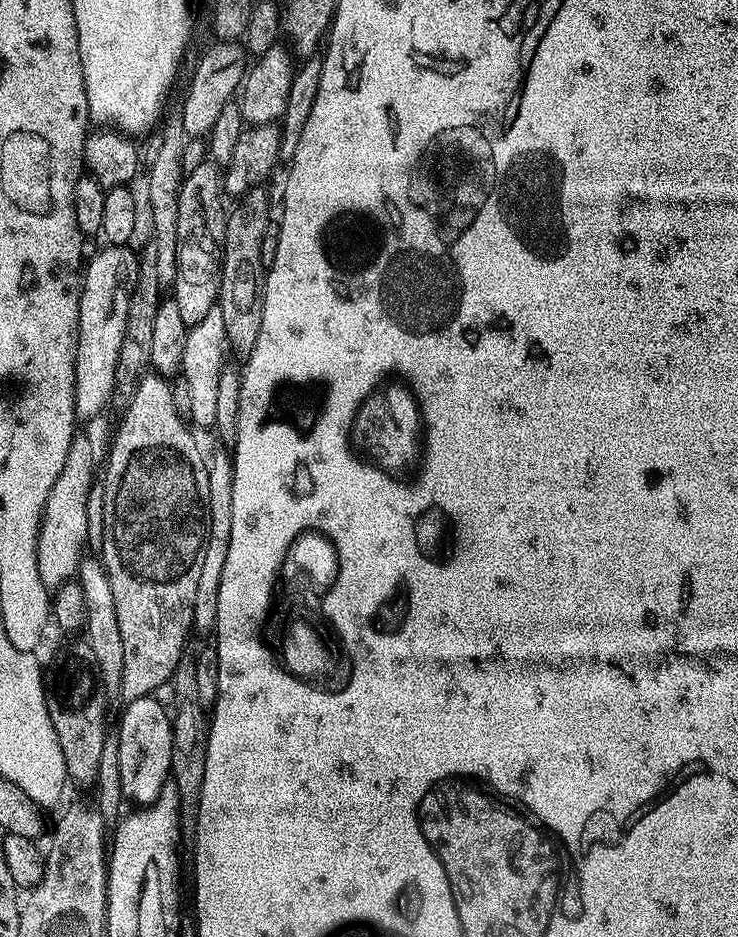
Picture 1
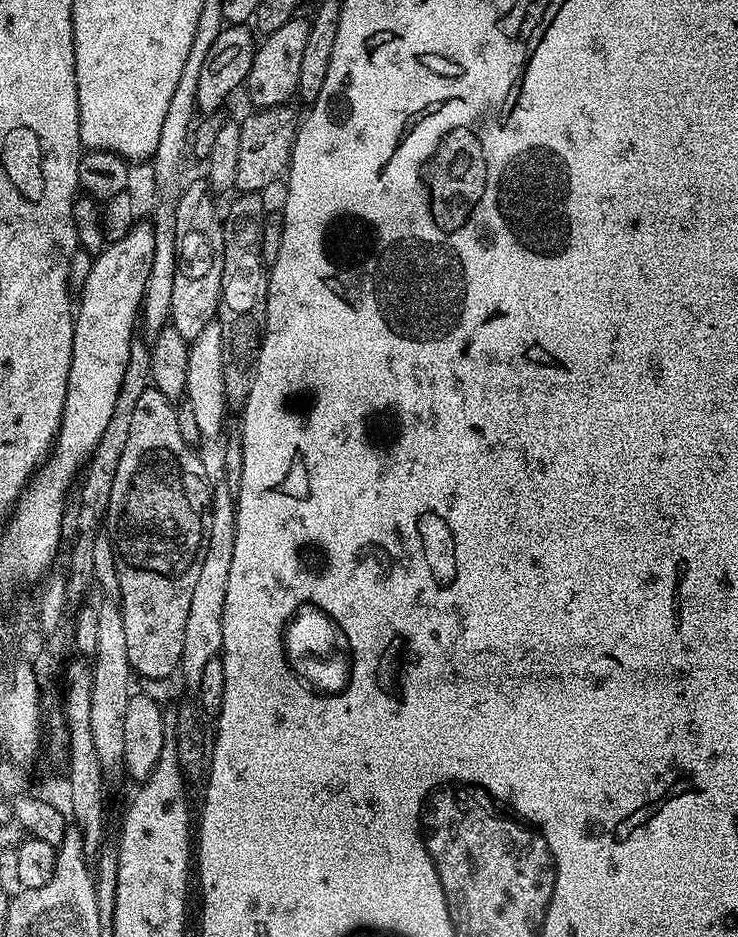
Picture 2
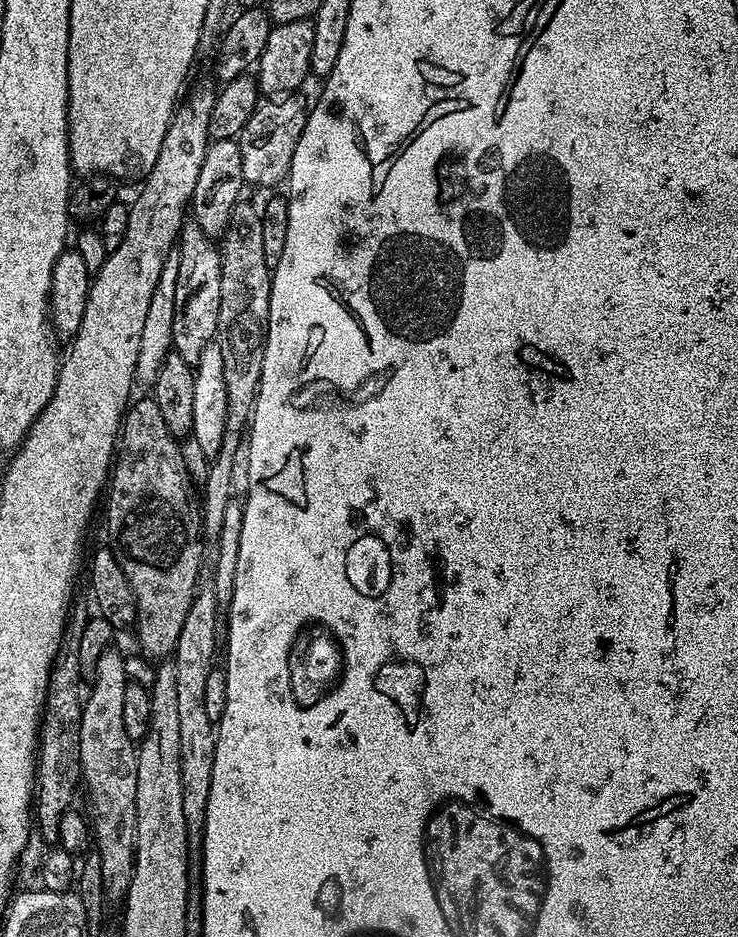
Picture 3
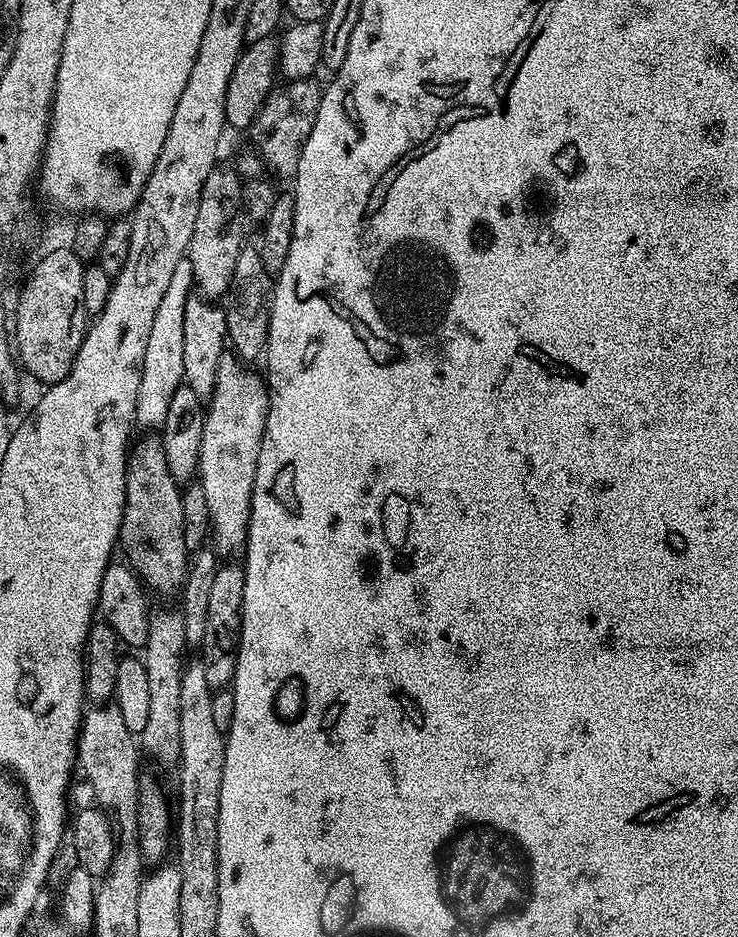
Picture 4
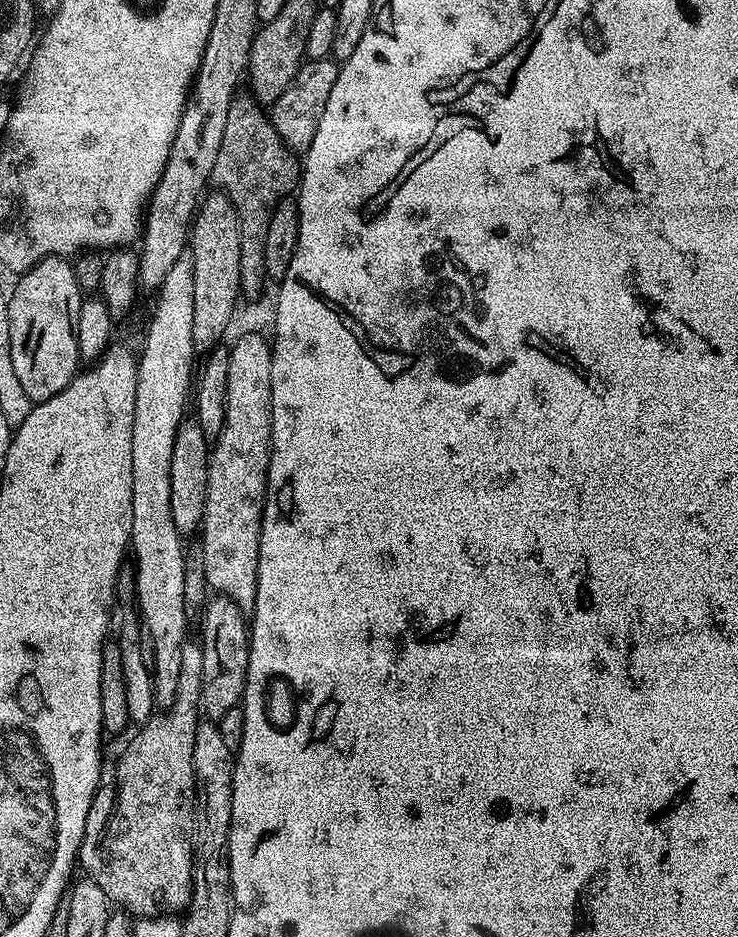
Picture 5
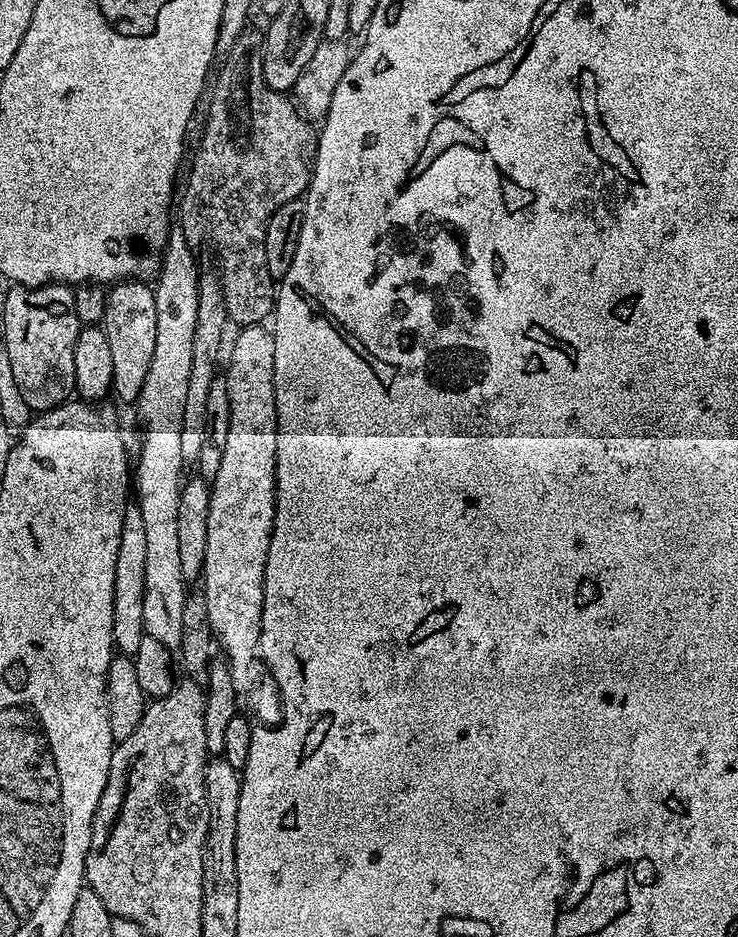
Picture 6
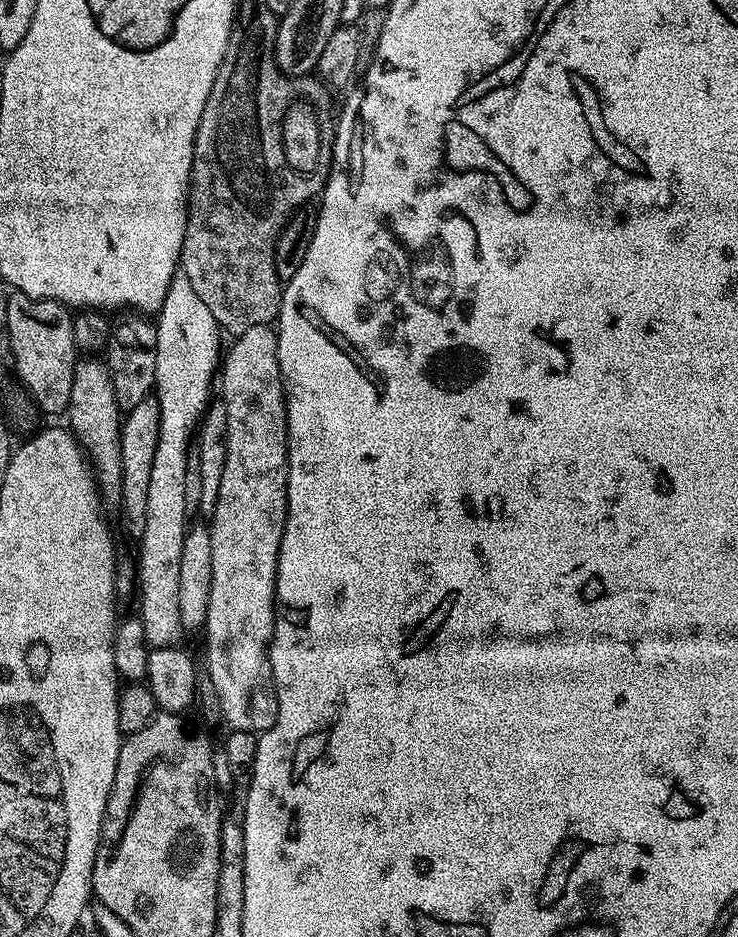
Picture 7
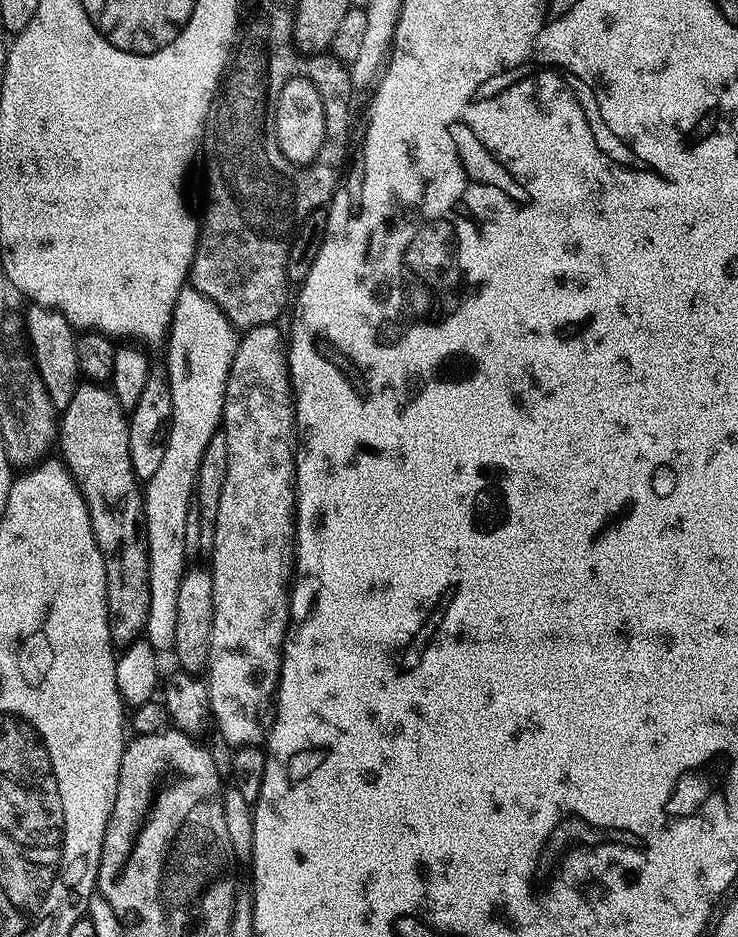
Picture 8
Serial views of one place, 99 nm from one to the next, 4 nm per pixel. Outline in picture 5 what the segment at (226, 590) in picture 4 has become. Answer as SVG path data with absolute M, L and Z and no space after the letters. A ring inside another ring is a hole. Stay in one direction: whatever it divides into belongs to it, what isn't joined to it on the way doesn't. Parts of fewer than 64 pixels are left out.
M219 594L211 598L202 614L199 633L203 648L200 706L207 719L218 722L223 714L239 707L243 701L245 679L248 677L250 632L243 609L232 599Z

